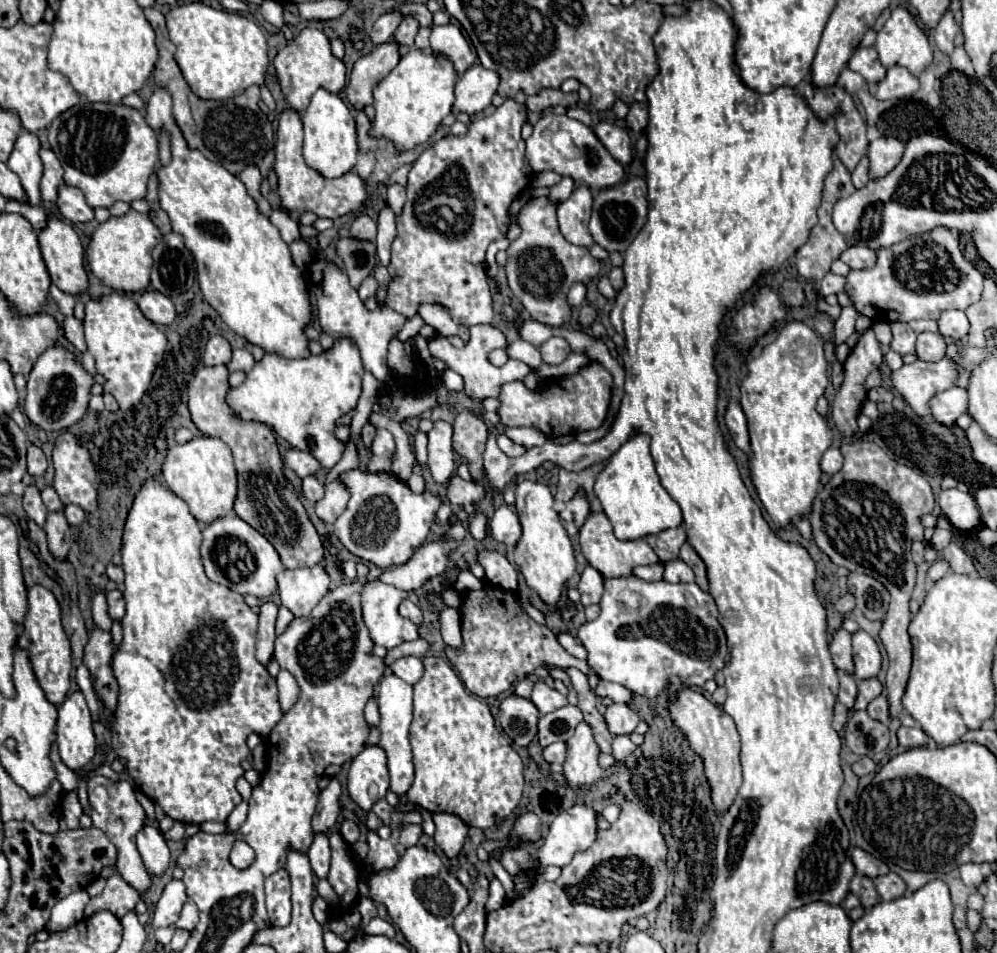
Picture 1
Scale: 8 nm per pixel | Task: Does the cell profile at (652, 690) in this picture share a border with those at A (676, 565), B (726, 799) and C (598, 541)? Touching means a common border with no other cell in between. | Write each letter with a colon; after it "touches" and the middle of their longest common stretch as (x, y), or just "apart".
A: touches (677, 582)
B: touches (692, 688)
C: touches (617, 576)

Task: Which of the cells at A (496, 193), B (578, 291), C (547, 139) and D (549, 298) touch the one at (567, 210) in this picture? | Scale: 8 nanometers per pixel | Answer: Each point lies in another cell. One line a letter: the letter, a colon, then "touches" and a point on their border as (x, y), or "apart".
A: apart
B: apart
C: touches (587, 185)
D: touches (562, 233)

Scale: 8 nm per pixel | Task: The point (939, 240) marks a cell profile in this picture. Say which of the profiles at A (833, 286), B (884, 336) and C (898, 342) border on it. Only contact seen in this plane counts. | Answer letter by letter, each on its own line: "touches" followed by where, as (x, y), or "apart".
A: touches (844, 283)
B: touches (882, 322)
C: touches (900, 320)

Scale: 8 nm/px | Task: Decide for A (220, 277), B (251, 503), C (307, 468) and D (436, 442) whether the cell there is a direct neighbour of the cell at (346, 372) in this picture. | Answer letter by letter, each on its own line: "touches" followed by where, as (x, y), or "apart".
A: touches (286, 356)
B: touches (246, 420)
C: touches (310, 454)
D: apart

